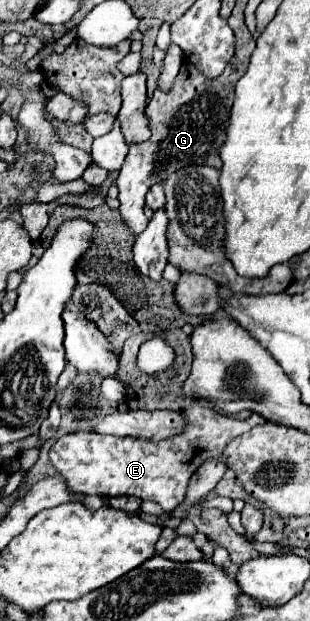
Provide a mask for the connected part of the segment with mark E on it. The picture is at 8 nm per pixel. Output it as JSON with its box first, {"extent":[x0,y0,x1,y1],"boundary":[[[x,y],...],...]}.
{"extent":[49,404,265,512],"boundary":[[[191,404],[183,410],[185,426],[179,434],[165,440],[143,440],[143,438],[119,438],[119,436],[101,436],[95,432],[75,432],[59,438],[49,450],[49,458],[57,472],[65,478],[67,488],[77,494],[97,494],[103,498],[109,496],[137,496],[141,500],[153,500],[161,504],[165,512],[173,510],[183,502],[187,494],[187,484],[191,474],[207,460],[215,458],[225,462],[225,446],[249,432],[253,426],[263,424],[265,418],[251,414],[247,420],[227,418],[217,414],[209,406]]]}

